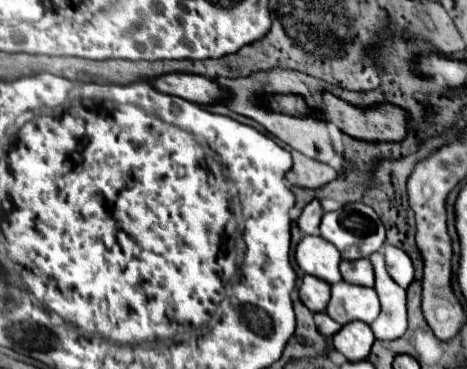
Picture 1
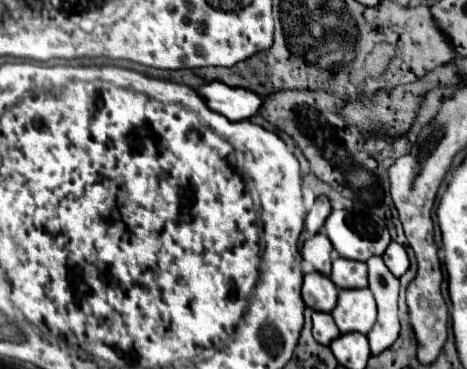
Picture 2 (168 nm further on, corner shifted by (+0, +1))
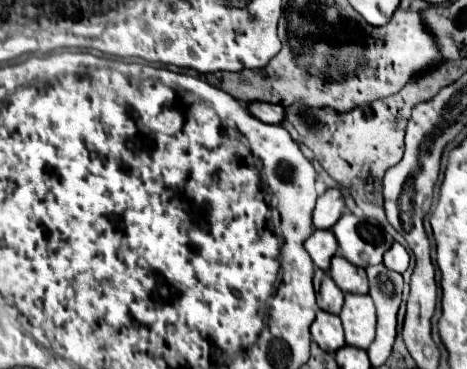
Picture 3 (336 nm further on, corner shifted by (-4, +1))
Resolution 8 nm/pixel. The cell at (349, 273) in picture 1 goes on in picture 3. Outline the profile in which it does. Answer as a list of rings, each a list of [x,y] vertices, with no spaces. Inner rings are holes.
[[[338,254],[332,260],[330,276],[334,278],[334,282],[338,284],[338,288],[342,292],[368,294],[368,278],[366,278],[364,268],[358,268],[358,266],[350,264],[346,258],[342,258]]]

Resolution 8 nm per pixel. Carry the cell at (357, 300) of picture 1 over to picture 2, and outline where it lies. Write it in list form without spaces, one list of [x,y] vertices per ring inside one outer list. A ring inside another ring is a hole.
[[[368,288],[340,290],[332,316],[342,334],[360,332],[366,336],[376,320],[376,304],[372,292]]]

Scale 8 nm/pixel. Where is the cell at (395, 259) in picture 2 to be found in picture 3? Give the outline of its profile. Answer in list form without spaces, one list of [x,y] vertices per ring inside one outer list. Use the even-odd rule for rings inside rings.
[[[392,244],[392,248],[384,254],[384,266],[394,270],[394,272],[404,272],[408,268],[408,262],[410,262],[410,256],[406,252],[406,248],[402,244]]]

